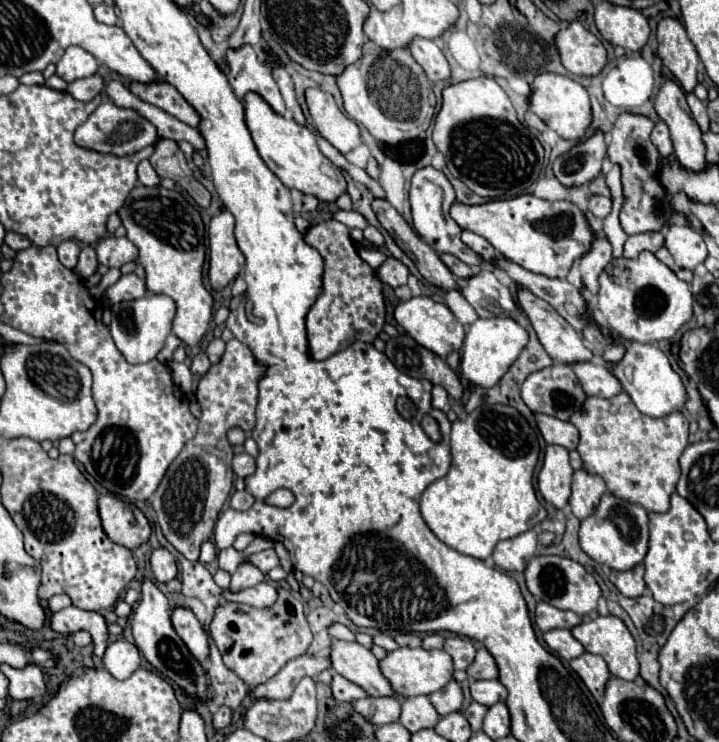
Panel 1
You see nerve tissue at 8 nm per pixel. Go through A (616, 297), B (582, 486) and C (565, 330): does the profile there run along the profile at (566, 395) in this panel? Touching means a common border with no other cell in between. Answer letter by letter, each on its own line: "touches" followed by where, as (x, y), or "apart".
A: apart
B: apart
C: touches (562, 363)

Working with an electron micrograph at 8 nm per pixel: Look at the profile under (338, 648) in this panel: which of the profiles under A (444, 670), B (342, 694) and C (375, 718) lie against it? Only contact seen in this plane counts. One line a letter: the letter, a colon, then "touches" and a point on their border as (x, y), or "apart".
A: touches (386, 679)
B: touches (351, 681)
C: touches (382, 696)

